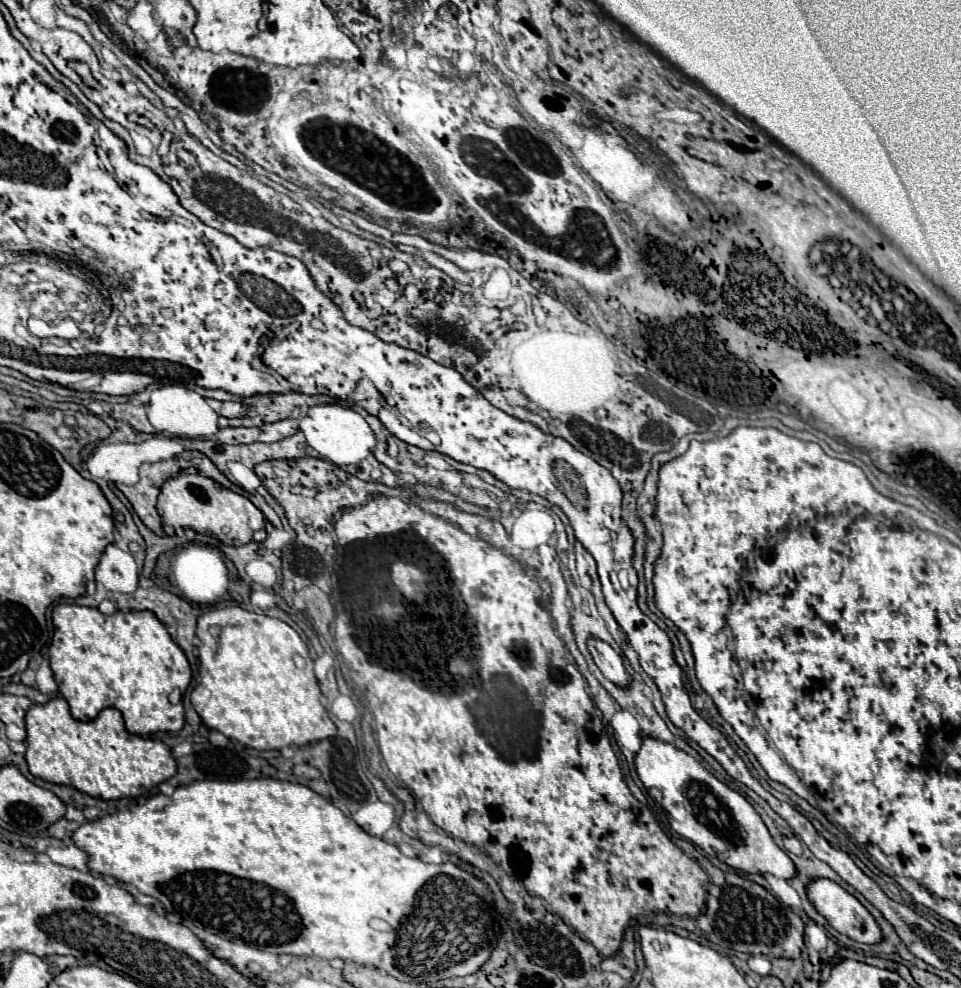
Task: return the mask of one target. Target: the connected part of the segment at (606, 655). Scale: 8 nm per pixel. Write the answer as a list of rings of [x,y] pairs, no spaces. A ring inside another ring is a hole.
[[[588,640],[588,648],[590,648],[590,652],[592,652],[592,658],[594,658],[596,666],[600,668],[600,672],[602,672],[610,682],[614,682],[614,684],[620,686],[620,688],[630,686],[632,678],[630,678],[630,674],[626,672],[622,658],[620,658],[606,642],[602,642],[602,640]]]

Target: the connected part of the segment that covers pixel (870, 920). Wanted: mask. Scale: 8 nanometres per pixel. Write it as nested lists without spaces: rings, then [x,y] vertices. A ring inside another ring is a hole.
[[[820,878],[814,884],[808,884],[808,896],[814,902],[816,910],[828,920],[828,924],[838,930],[840,934],[856,940],[856,942],[864,942],[864,944],[880,944],[882,942],[882,930],[878,926],[878,922],[874,920],[874,916],[852,896],[848,894],[842,886],[838,886],[832,880]]]

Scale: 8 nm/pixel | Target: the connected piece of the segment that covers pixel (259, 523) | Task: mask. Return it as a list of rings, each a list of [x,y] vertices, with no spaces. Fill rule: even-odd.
[[[178,474],[168,478],[160,488],[158,512],[164,524],[192,528],[230,546],[248,544],[254,532],[264,528],[264,514],[246,496],[234,494],[202,474]]]

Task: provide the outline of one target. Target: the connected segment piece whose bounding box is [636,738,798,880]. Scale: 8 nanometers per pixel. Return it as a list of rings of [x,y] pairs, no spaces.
[[[644,738],[642,748],[636,754],[636,770],[648,790],[658,788],[662,792],[662,808],[668,814],[672,830],[698,844],[706,854],[716,856],[720,862],[746,874],[772,874],[782,880],[796,878],[796,864],[772,840],[754,806],[744,796],[716,780],[690,754],[662,740]]]

